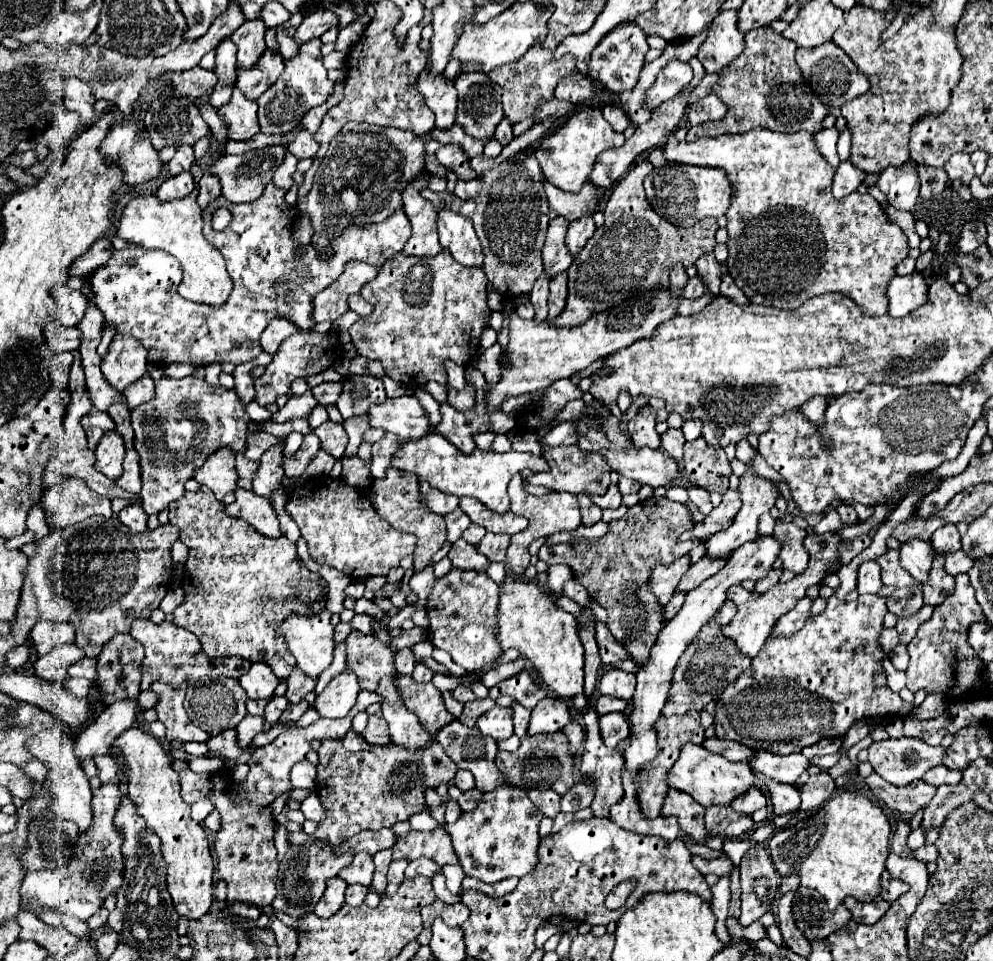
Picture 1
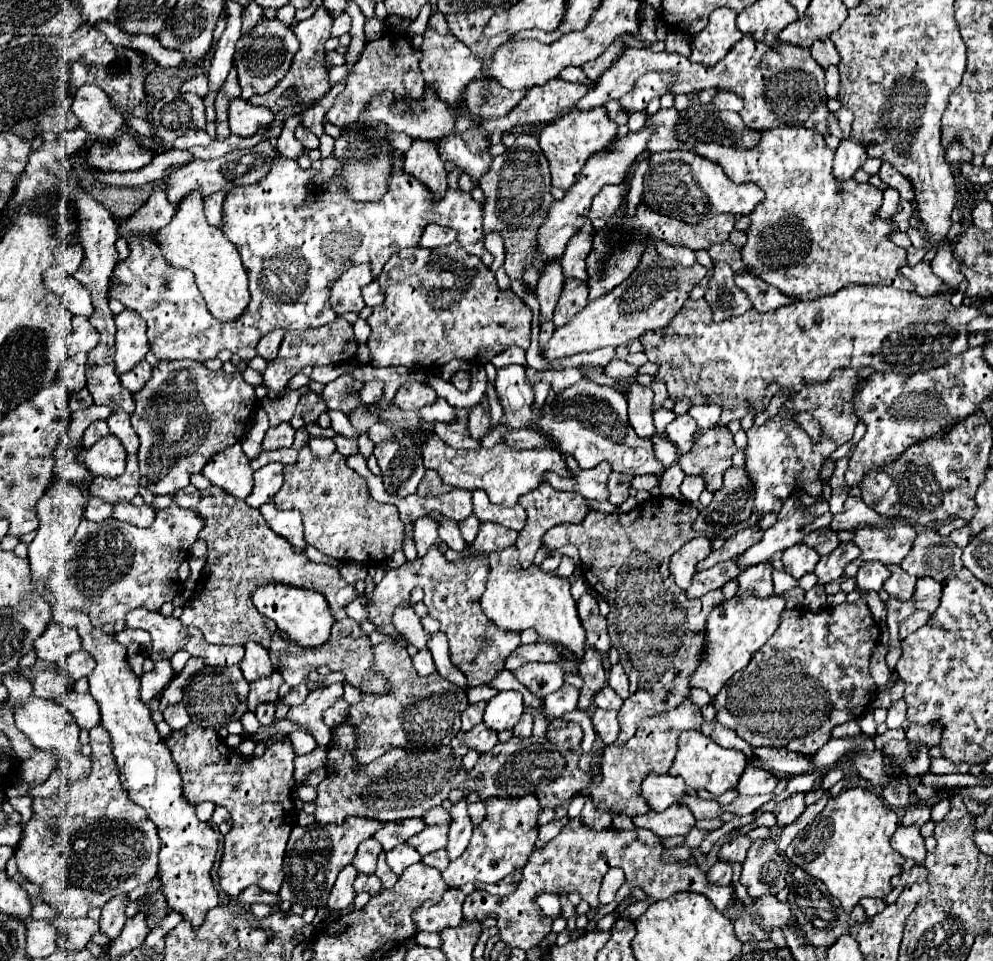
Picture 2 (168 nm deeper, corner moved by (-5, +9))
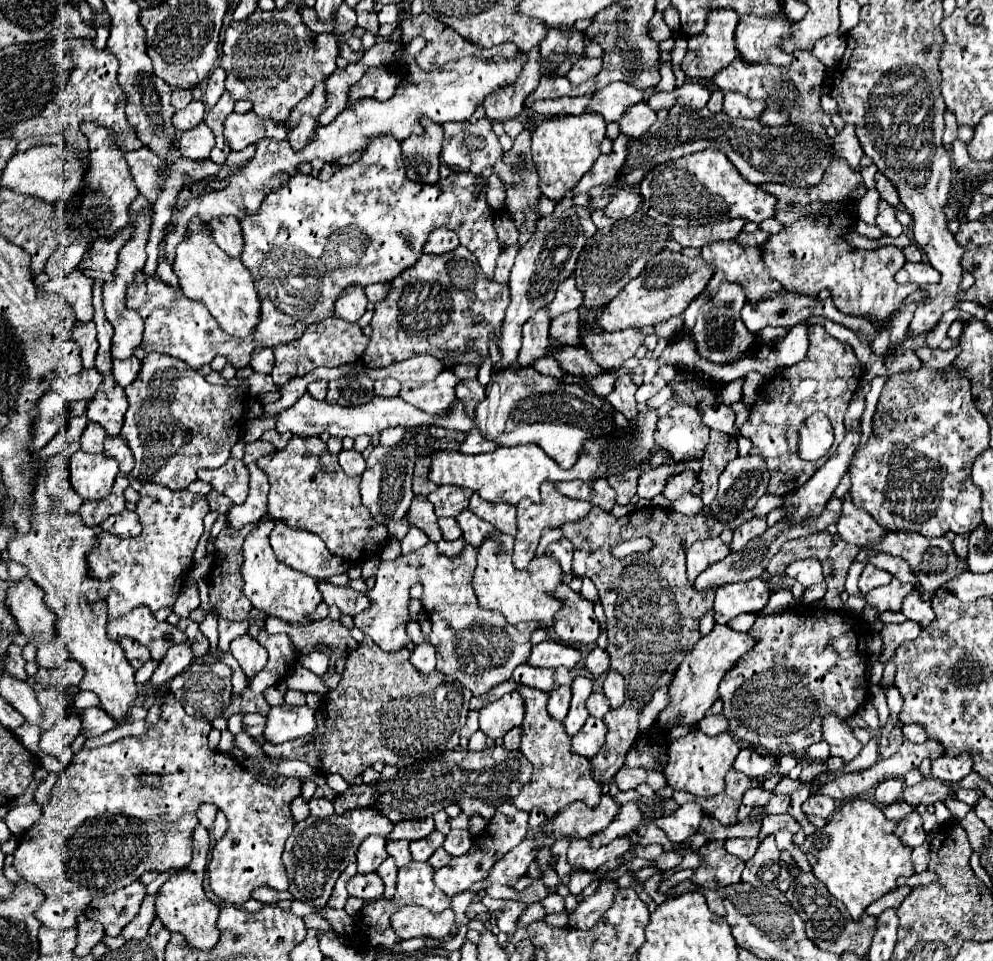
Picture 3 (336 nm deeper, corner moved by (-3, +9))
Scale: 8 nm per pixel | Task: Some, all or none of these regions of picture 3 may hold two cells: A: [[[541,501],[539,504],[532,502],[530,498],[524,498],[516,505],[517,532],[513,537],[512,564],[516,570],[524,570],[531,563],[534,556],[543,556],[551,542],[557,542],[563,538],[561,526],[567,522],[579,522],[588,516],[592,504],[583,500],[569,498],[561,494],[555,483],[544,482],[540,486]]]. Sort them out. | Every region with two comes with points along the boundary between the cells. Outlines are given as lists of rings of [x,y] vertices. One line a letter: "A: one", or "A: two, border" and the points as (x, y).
A: two, border (559, 527), (548, 526), (541, 533), (534, 550), (535, 555)

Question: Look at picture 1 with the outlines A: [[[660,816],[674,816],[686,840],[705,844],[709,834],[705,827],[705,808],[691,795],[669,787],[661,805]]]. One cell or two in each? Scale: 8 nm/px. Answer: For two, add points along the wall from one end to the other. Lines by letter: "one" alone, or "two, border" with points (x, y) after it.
A: one

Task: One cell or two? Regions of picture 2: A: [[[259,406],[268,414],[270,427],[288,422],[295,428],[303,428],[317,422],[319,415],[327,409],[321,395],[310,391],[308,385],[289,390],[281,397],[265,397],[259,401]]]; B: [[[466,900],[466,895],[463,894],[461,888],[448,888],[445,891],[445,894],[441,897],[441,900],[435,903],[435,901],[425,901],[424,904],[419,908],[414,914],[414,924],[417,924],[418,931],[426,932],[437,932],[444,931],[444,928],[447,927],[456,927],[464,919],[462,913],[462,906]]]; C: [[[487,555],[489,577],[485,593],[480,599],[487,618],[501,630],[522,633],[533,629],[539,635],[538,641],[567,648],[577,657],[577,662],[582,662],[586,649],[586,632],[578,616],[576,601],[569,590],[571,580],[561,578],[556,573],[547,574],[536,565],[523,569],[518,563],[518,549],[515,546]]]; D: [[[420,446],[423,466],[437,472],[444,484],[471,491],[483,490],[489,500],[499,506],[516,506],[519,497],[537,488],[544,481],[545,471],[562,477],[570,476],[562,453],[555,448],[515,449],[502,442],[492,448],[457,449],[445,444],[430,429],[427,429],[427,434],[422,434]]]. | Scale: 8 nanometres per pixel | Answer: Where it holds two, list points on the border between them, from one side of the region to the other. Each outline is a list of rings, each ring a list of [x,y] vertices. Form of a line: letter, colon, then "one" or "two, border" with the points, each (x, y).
A: two, border (309, 390), (296, 403), (290, 422)
B: one
C: one
D: one

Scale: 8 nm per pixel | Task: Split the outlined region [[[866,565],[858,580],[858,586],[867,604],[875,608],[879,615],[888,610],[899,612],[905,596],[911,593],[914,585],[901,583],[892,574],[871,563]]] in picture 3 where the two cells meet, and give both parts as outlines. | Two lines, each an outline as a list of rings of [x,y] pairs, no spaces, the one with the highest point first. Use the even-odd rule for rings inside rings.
[[[871,563],[866,565],[858,580],[859,590],[863,595],[871,593],[874,588],[880,588],[880,586],[886,586],[886,584],[891,583],[891,579],[893,579],[892,574],[876,568],[876,566]]]
[[[893,577],[891,583],[880,586],[880,588],[874,588],[871,593],[864,595],[864,598],[867,600],[867,604],[871,608],[875,608],[879,615],[888,610],[899,612],[905,596],[911,593],[913,589],[913,584],[903,584]]]

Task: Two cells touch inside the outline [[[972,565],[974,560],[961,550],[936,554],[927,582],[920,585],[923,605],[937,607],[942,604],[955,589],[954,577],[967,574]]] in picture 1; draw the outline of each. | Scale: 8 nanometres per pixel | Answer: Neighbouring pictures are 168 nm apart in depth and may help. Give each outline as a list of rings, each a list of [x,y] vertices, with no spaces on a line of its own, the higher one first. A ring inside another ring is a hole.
[[[961,550],[955,551],[955,553],[943,552],[941,555],[944,571],[951,577],[967,574],[968,570],[974,565],[974,560]]]
[[[935,555],[932,567],[928,571],[928,580],[920,586],[923,595],[923,605],[933,607],[942,604],[948,597],[948,594],[953,592],[955,580],[954,577],[948,576],[948,573],[945,573],[942,555]]]

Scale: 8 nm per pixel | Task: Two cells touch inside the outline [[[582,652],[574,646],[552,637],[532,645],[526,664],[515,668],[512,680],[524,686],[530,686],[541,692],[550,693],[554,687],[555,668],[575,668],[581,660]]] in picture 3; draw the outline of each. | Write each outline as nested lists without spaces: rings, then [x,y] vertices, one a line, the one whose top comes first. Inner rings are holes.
[[[552,637],[532,645],[531,654],[526,663],[534,667],[555,669],[558,666],[564,666],[572,670],[581,660],[581,656],[582,652],[579,649]]]
[[[526,663],[515,668],[512,674],[512,680],[541,692],[550,693],[550,691],[555,689],[554,674],[554,669],[534,667]]]

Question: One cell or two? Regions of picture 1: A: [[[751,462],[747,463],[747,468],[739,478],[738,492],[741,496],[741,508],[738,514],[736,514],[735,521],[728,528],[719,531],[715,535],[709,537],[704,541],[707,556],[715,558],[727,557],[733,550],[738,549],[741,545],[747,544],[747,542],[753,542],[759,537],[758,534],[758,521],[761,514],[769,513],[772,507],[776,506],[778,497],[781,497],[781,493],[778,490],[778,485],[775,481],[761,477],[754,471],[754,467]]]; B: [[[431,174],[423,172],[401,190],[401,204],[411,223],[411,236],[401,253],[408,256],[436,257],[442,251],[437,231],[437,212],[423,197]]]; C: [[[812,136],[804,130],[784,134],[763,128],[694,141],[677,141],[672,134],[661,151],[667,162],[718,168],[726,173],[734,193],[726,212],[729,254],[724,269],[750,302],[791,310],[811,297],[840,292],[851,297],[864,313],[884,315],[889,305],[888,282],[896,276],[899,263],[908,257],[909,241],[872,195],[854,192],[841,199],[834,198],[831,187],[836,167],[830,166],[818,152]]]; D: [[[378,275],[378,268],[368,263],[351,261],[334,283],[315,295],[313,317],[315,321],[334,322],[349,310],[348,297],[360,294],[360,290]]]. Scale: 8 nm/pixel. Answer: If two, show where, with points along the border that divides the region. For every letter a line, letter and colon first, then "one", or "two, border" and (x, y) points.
A: one
B: one
C: one
D: one

